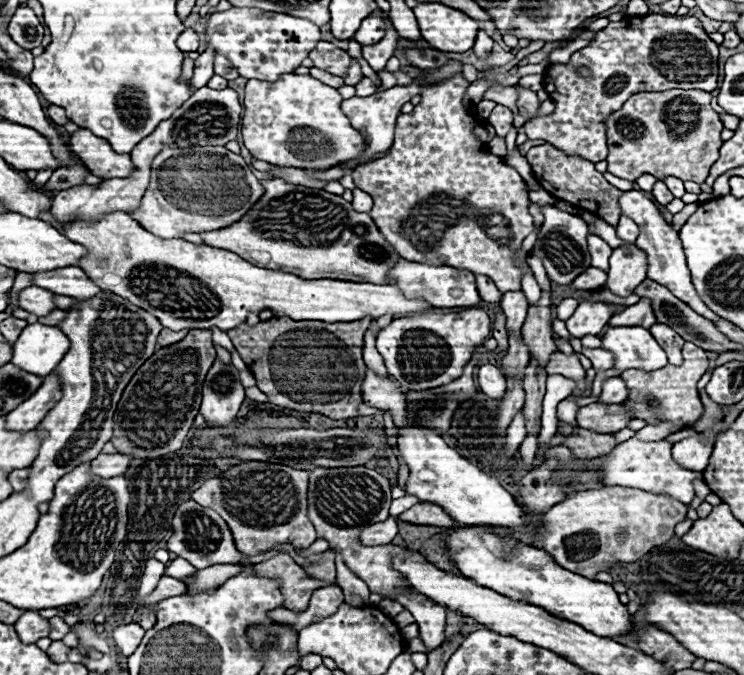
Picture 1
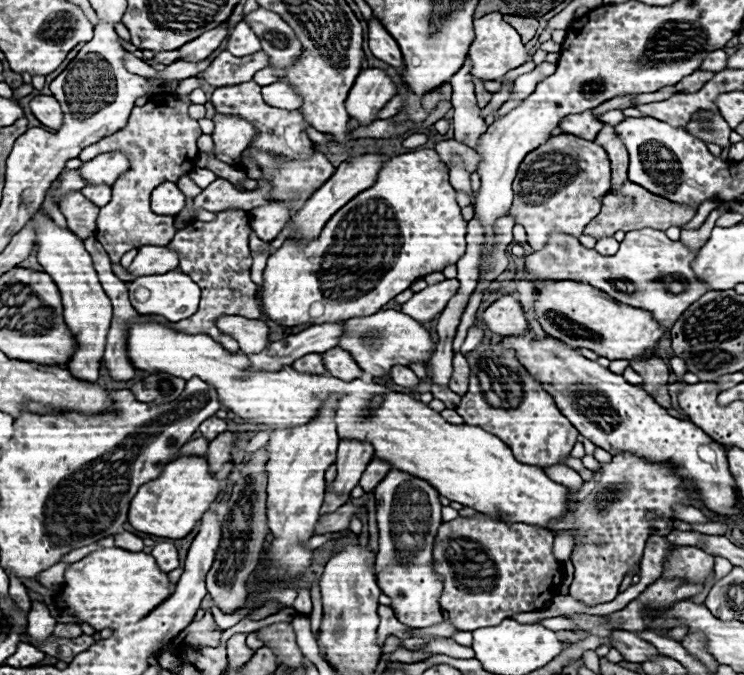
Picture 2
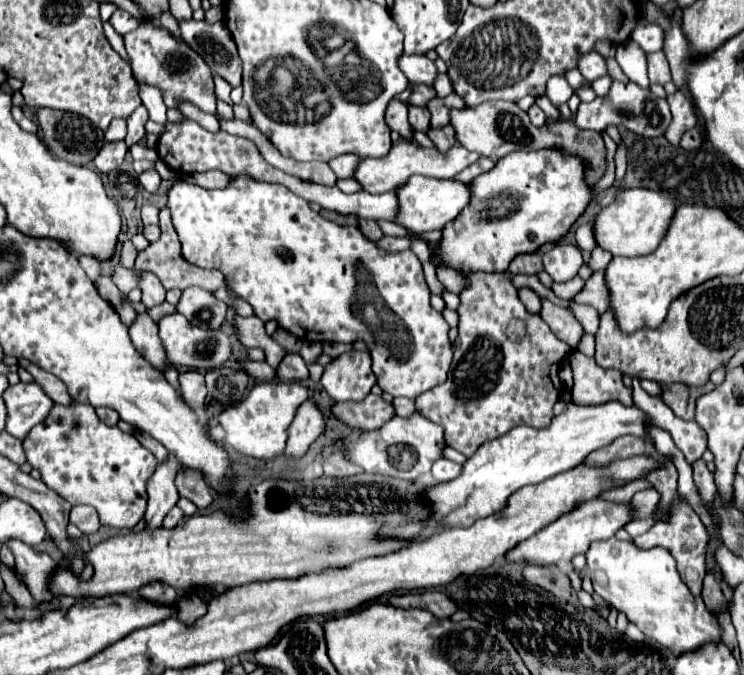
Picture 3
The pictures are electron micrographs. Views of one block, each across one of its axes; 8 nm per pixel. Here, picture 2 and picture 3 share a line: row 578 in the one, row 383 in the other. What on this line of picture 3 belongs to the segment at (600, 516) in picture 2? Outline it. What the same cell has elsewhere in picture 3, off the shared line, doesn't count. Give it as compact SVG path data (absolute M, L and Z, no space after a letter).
M574 352L570 356L570 366L574 374L572 400L578 404L606 404L618 400L632 406L632 390L622 384L622 374L618 370L606 370L596 364L594 358Z

